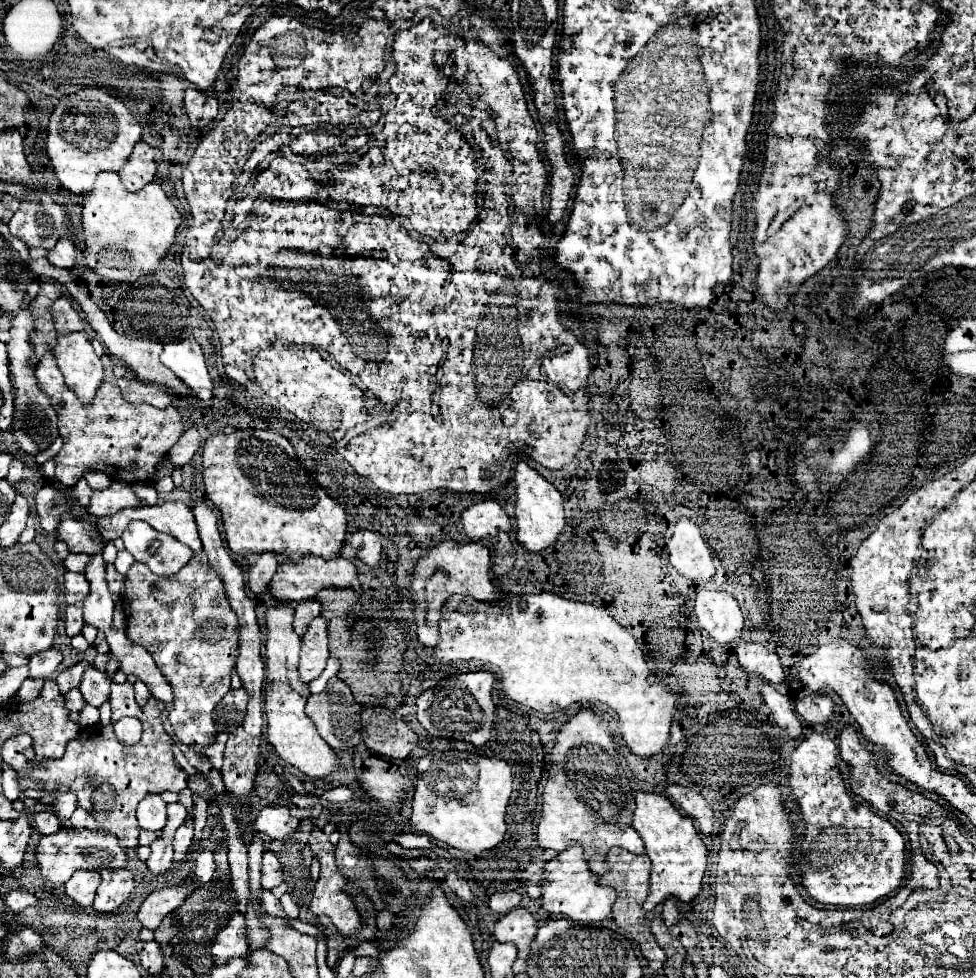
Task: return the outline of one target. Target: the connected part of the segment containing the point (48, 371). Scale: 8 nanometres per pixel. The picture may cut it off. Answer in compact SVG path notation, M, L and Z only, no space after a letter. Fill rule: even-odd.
M52 353L44 355L40 367L36 367L36 381L38 387L50 397L52 407L58 413L58 429L60 437L64 439L64 445L54 457L54 463L56 481L60 481L66 487L78 483L90 469L102 471L110 479L130 485L148 481L184 431L182 415L174 405L168 405L166 409L156 409L148 403L128 403L122 397L118 385L114 383L102 383L92 403L84 405L76 397L76 393L72 393L66 387Z

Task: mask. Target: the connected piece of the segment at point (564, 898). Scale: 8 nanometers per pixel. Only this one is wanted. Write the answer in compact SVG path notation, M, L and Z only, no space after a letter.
M568 847L566 851L558 853L552 861L544 867L542 887L542 909L546 913L564 915L572 921L580 921L584 925L604 921L612 915L612 905L616 901L616 891L612 887L602 887L596 883L596 875L588 871L588 863L580 857L580 847Z

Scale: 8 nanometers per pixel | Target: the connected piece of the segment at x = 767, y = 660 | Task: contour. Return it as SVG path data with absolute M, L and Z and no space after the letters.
M740 639L738 647L736 647L736 655L738 655L740 667L746 673L762 677L762 679L766 679L766 681L770 681L774 685L788 681L788 675L784 673L778 655L768 651L764 645Z

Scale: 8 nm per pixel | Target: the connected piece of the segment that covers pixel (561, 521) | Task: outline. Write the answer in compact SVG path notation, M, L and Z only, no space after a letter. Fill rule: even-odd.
M524 461L516 467L514 481L516 481L516 525L518 525L516 539L528 553L542 553L548 547L552 547L558 535L566 529L562 495L556 491L552 483L542 479Z

